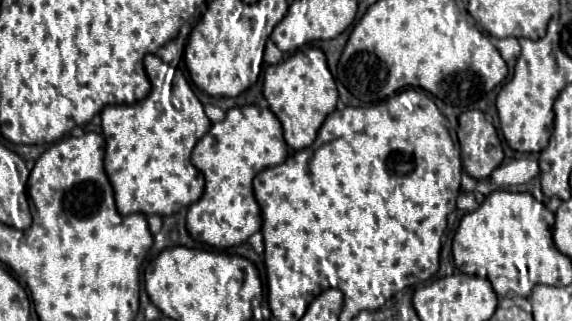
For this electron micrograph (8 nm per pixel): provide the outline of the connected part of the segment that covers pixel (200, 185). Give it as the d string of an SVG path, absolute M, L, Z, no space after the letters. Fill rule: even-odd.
M154 54L144 57L144 67L152 79L150 95L136 101L136 105L108 105L102 111L102 135L106 139L104 165L120 215L144 213L164 217L190 207L204 193L204 175L196 171L190 155L196 141L209 131L211 122L182 71Z

